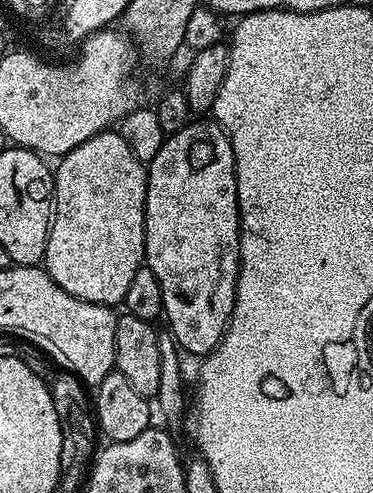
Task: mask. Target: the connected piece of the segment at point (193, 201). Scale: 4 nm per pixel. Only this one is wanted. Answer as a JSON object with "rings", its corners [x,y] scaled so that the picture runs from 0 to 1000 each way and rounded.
{"rings":[[[525,239],[458,270],[442,282],[434,304],[413,312],[413,320],[394,327],[391,347],[397,375],[391,377],[391,418],[386,420],[386,525],[391,540],[413,548],[413,564],[424,564],[424,580],[434,580],[437,647],[450,649],[448,671],[472,688],[475,700],[496,716],[523,726],[544,726],[590,698],[627,629],[633,611],[633,566],[643,554],[643,428],[638,426],[638,394],[633,391],[633,331],[627,304],[617,296],[617,280],[568,239]]]}

